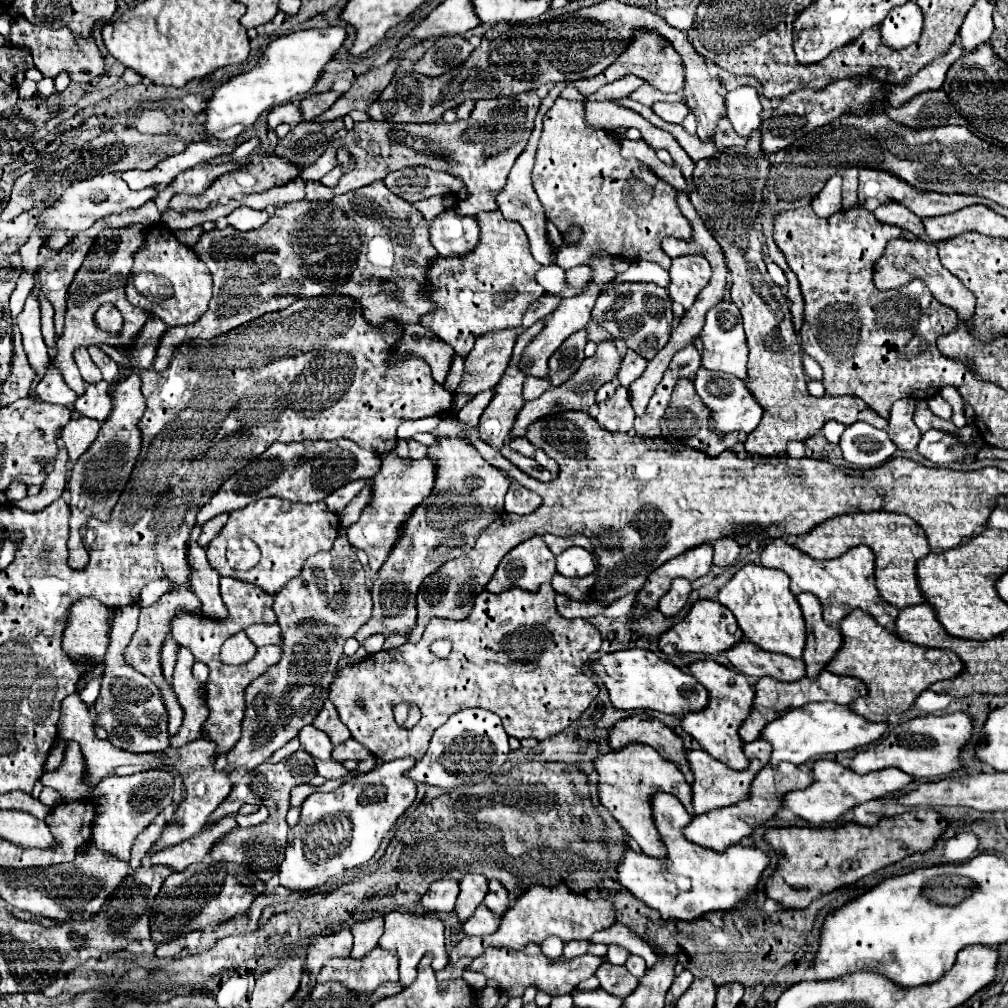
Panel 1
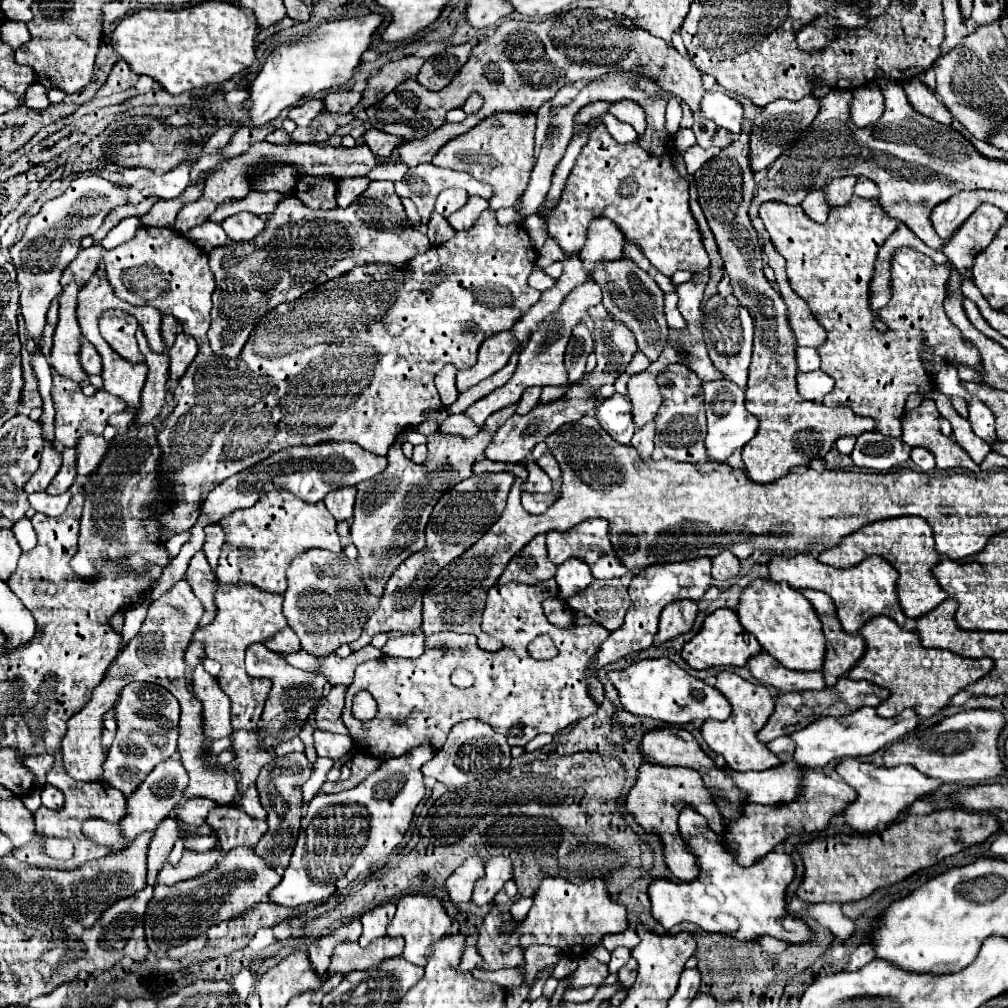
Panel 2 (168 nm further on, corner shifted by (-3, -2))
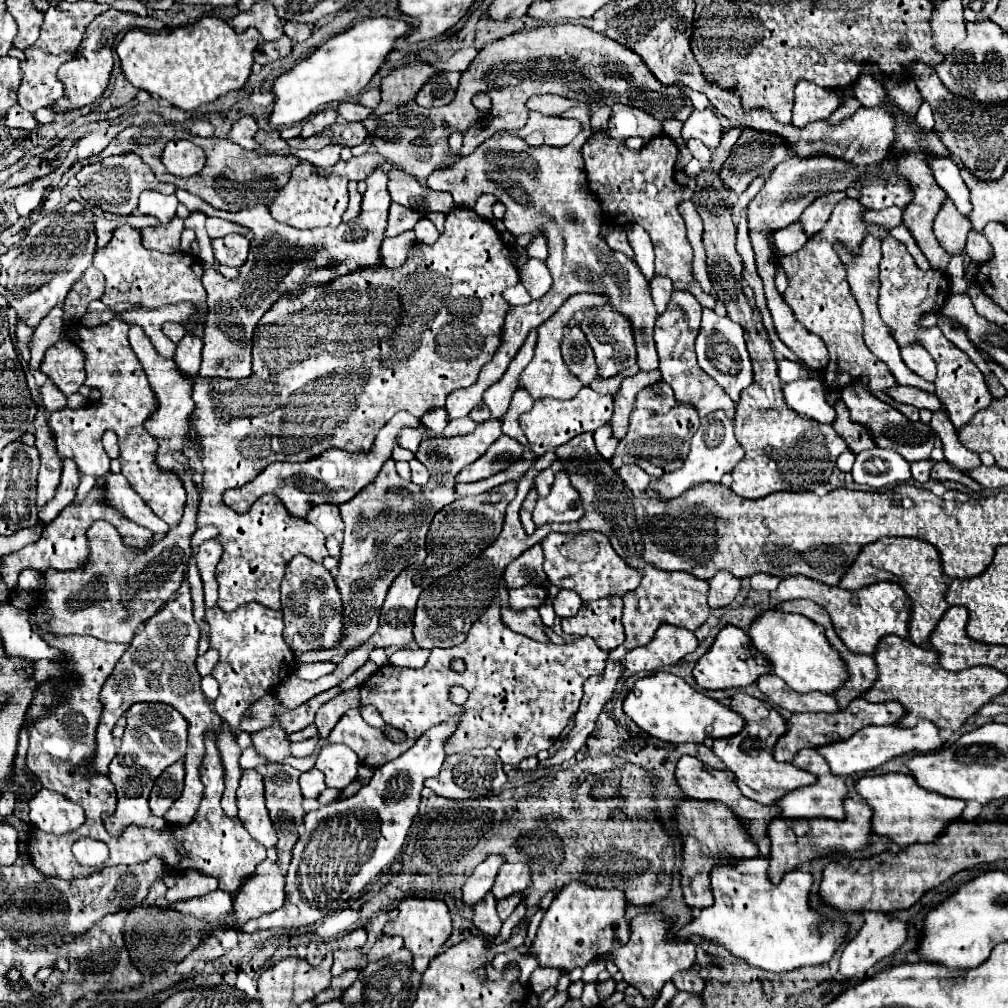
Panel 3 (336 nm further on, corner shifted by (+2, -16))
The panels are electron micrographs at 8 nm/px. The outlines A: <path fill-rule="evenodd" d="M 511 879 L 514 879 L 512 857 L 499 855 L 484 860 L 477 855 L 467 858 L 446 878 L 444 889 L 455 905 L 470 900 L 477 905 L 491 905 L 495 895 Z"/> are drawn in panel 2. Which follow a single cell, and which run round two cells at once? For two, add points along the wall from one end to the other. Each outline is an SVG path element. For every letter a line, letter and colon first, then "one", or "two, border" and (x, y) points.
A: two, border (486, 860), (484, 873), (473, 884), (472, 899)

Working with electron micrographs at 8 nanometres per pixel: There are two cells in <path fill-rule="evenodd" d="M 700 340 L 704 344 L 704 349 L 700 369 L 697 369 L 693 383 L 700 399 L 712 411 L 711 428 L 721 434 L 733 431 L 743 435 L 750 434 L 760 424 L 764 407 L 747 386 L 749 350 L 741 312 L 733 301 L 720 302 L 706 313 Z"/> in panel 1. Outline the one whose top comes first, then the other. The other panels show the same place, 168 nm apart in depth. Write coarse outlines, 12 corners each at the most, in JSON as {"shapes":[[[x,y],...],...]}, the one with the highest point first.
{"shapes":[[[733,301],[706,313],[701,365],[747,383],[749,350]],[[700,365],[693,383],[711,428],[748,435],[764,407],[747,383]]]}

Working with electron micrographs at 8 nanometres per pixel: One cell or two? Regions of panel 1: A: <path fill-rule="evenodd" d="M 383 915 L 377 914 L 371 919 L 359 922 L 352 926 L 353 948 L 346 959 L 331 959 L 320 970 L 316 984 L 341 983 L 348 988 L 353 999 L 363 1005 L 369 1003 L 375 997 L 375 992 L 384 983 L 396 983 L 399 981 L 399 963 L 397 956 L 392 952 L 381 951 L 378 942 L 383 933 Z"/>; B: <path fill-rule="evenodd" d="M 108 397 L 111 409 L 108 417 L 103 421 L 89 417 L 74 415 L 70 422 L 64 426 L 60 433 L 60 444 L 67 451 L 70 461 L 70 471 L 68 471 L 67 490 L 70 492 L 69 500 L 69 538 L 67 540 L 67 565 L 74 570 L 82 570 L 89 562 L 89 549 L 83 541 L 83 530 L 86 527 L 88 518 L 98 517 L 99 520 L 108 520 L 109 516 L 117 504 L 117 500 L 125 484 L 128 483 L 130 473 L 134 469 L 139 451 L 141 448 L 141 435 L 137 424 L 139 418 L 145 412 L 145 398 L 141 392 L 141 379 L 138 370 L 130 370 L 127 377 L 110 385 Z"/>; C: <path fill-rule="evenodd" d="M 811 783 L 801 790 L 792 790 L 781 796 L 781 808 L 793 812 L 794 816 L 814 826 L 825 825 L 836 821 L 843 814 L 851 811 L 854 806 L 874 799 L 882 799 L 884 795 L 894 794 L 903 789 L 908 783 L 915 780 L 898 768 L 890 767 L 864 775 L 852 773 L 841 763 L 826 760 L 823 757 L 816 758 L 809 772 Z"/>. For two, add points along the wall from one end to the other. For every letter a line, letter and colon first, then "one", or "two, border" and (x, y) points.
A: two, border (377, 947), (374, 947), (361, 958), (349, 957)
B: two, border (101, 421), (96, 437), (77, 460), (71, 464)
C: one

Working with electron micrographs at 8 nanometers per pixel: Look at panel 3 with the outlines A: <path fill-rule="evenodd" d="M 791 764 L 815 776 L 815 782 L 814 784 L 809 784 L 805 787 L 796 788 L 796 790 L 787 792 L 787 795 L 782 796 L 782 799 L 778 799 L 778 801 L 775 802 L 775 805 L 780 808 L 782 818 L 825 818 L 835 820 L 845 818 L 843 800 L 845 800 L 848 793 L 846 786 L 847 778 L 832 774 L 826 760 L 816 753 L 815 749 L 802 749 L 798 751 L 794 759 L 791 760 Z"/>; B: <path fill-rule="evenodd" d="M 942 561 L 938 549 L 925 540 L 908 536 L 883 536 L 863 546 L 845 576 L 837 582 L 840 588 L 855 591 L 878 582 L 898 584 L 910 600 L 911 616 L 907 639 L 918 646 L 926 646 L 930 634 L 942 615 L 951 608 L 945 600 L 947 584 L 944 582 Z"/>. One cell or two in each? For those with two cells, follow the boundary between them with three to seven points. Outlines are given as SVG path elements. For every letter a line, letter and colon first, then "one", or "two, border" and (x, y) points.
A: one
B: one

